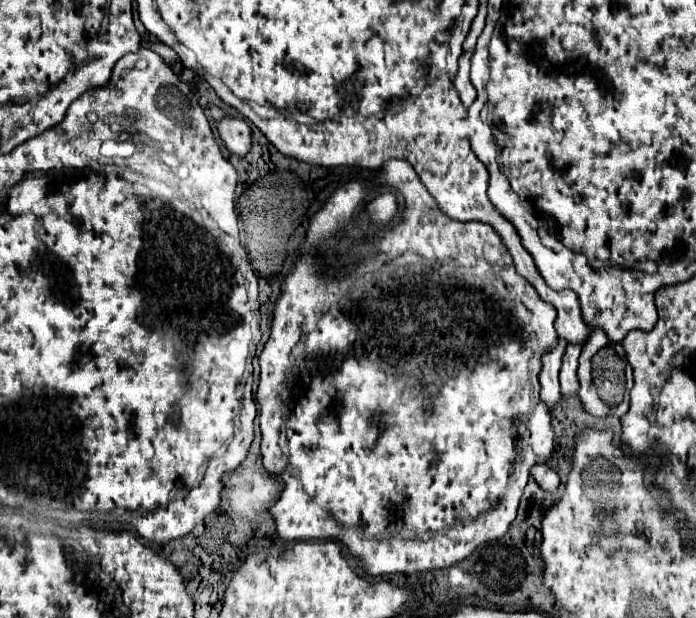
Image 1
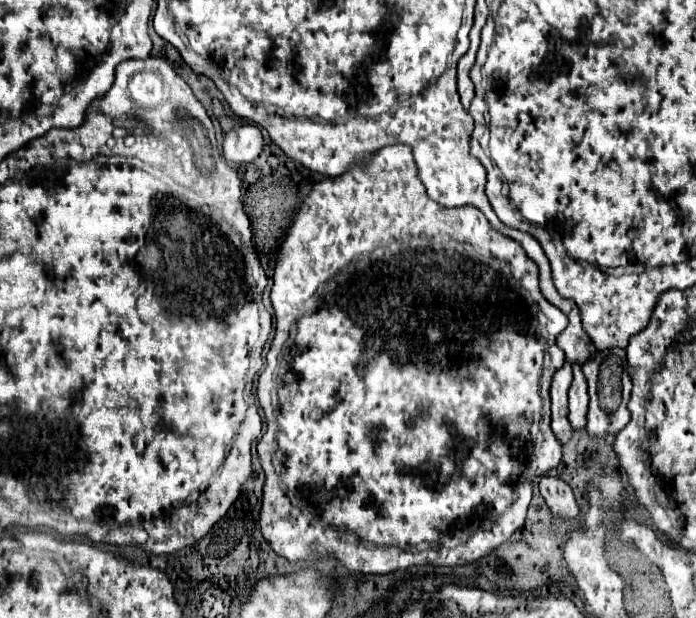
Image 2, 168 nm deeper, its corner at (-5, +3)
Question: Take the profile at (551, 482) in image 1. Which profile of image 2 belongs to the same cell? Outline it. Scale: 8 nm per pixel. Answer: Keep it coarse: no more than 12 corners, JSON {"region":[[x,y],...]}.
{"region":[[544,476],[540,494],[554,516],[576,520],[580,506],[564,480]]}

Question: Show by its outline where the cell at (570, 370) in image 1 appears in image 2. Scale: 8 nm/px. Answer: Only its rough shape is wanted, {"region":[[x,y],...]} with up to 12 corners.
{"region":[[572,366],[574,380],[568,392],[570,424],[586,428],[588,384],[580,366]]}

